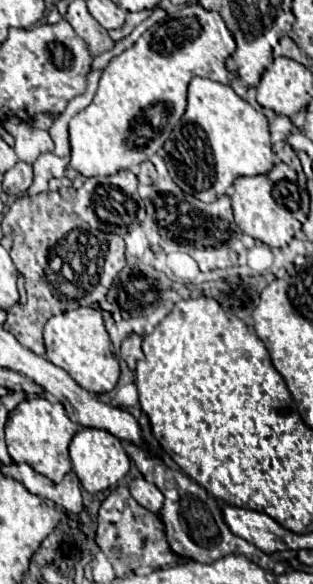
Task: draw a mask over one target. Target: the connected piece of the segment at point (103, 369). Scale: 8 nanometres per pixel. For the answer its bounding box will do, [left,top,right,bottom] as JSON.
[44,307,120,393]

